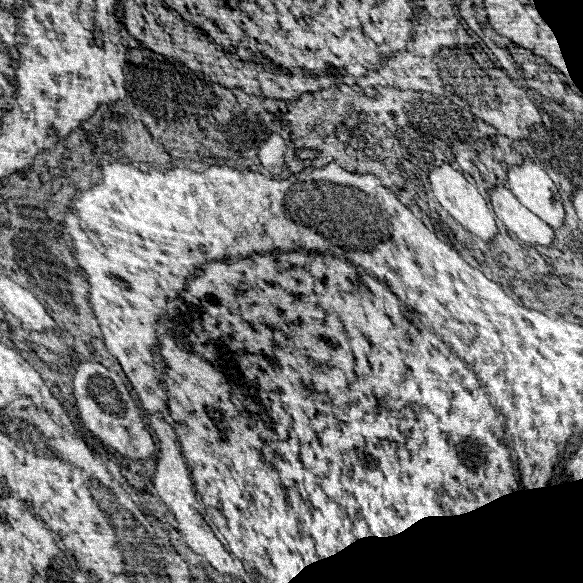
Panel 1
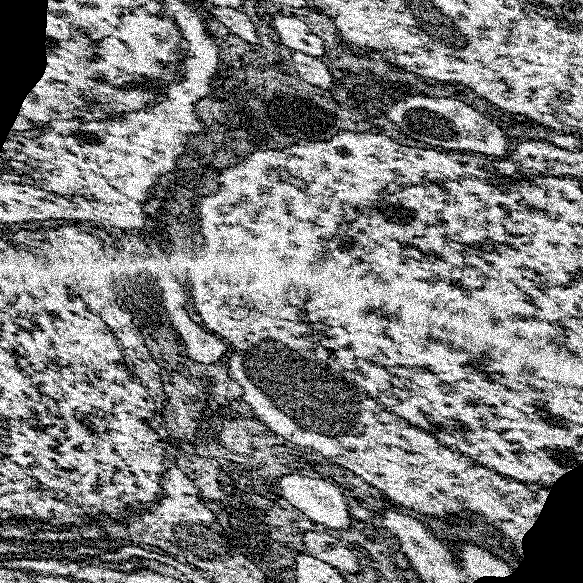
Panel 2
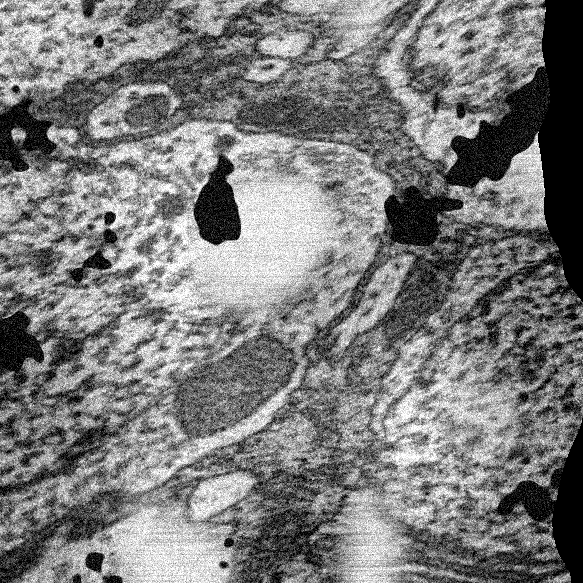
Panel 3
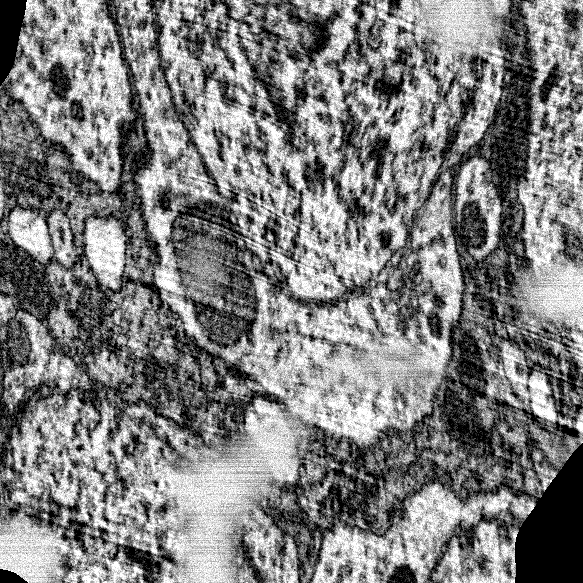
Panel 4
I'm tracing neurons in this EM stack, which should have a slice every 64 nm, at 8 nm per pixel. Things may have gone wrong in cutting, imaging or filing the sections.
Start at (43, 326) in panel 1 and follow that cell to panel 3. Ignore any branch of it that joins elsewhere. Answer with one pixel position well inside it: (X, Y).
(265, 71)

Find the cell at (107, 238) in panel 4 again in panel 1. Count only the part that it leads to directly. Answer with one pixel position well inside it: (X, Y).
(454, 192)

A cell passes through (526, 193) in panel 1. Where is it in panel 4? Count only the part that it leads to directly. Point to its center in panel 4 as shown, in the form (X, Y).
(27, 231)

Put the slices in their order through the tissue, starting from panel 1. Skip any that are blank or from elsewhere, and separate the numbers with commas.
1, 2, 3, 4

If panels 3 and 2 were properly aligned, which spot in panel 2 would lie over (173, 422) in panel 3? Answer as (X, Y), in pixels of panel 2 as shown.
(357, 420)

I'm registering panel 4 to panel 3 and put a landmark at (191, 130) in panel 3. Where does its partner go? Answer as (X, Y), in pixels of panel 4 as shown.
(447, 267)

